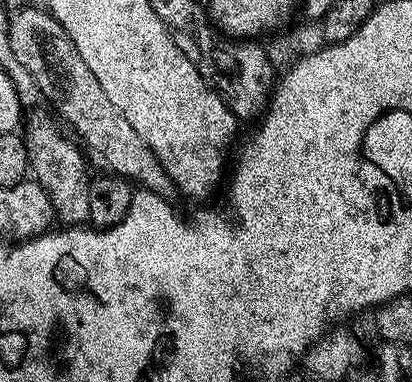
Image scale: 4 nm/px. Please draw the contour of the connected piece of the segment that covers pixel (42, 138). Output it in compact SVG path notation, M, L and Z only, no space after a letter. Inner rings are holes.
M29 113L22 122L22 137L28 153L31 177L39 182L50 196L57 219L65 227L71 228L87 223L90 216L91 184L88 166L84 163L84 156L80 152L81 147L67 133L59 134L46 115L31 114Z

